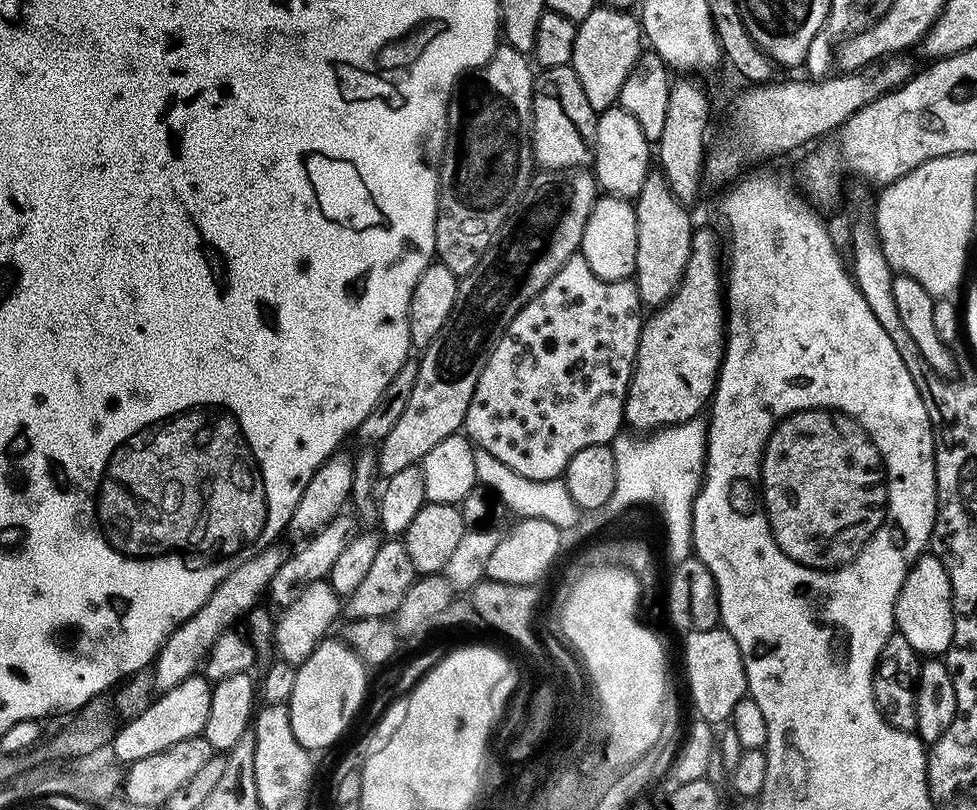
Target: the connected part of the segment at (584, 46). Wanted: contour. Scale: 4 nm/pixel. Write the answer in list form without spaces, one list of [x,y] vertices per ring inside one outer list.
[[[597,8],[586,14],[584,20],[576,24],[576,37],[572,51],[572,69],[582,82],[582,90],[586,90],[586,98],[590,98],[590,106],[594,106],[597,114],[613,107],[620,99],[622,82],[636,65],[642,51],[642,24],[628,12],[620,8]]]

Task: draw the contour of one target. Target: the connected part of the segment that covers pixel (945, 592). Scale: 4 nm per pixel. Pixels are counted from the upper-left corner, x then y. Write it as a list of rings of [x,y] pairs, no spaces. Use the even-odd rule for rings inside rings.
[[[925,554],[910,565],[894,605],[894,624],[921,657],[940,658],[947,653],[954,638],[952,583],[939,555]]]

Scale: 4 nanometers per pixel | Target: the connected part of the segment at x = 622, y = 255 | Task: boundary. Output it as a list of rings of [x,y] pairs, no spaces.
[[[597,195],[586,220],[579,246],[579,255],[586,258],[590,270],[603,280],[627,280],[635,273],[638,258],[638,226],[631,199],[623,196]]]

